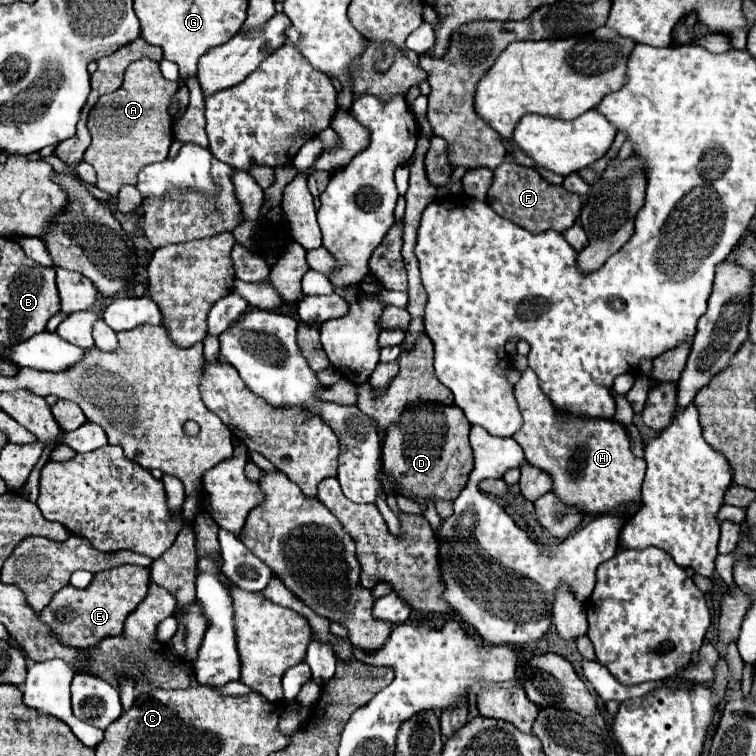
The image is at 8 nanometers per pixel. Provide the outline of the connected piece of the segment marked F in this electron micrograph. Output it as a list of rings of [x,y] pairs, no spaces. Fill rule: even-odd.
[[[509,161],[501,163],[493,171],[493,183],[487,193],[487,203],[501,217],[521,225],[523,229],[527,229],[531,233],[541,233],[547,229],[561,233],[575,223],[575,219],[581,211],[581,197],[579,195],[569,193],[563,187],[549,185],[547,181],[541,179],[537,169],[533,169],[533,167],[523,167],[523,165],[509,163]]]

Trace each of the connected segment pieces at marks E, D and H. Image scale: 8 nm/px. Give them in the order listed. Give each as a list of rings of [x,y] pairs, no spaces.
[[[121,565],[109,571],[101,571],[93,577],[87,589],[77,589],[65,585],[57,591],[51,603],[39,613],[39,619],[59,637],[65,647],[75,649],[91,649],[101,639],[119,635],[123,631],[123,623],[129,613],[137,609],[137,605],[147,595],[149,585],[149,569],[137,565]]]
[[[417,403],[405,411],[405,415],[387,429],[385,445],[383,445],[383,467],[385,473],[391,475],[395,489],[407,497],[415,497],[421,501],[429,497],[431,501],[449,499],[455,501],[461,489],[467,485],[469,473],[473,469],[473,451],[469,445],[469,421],[465,419],[463,411],[455,405],[441,405],[441,403]]]
[[[533,369],[521,373],[519,383],[515,385],[515,399],[523,415],[523,427],[513,435],[513,439],[525,451],[529,465],[551,475],[553,493],[561,503],[579,509],[583,517],[589,519],[641,501],[645,461],[633,455],[629,433],[621,423],[613,419],[571,417],[557,411],[541,391]]]

